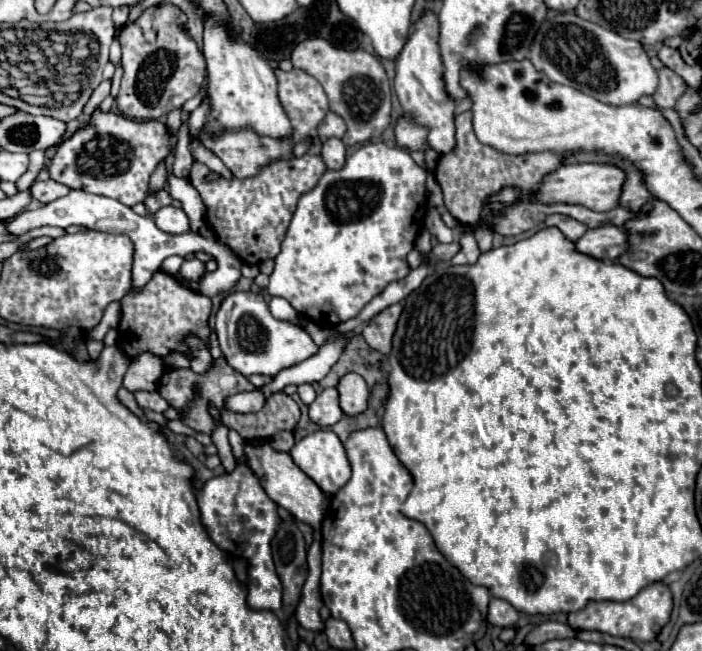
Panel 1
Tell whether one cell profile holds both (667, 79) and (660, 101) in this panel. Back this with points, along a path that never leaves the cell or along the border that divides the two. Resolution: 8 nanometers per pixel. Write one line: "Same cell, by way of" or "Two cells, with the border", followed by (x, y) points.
Same cell, by way of (665, 90)

